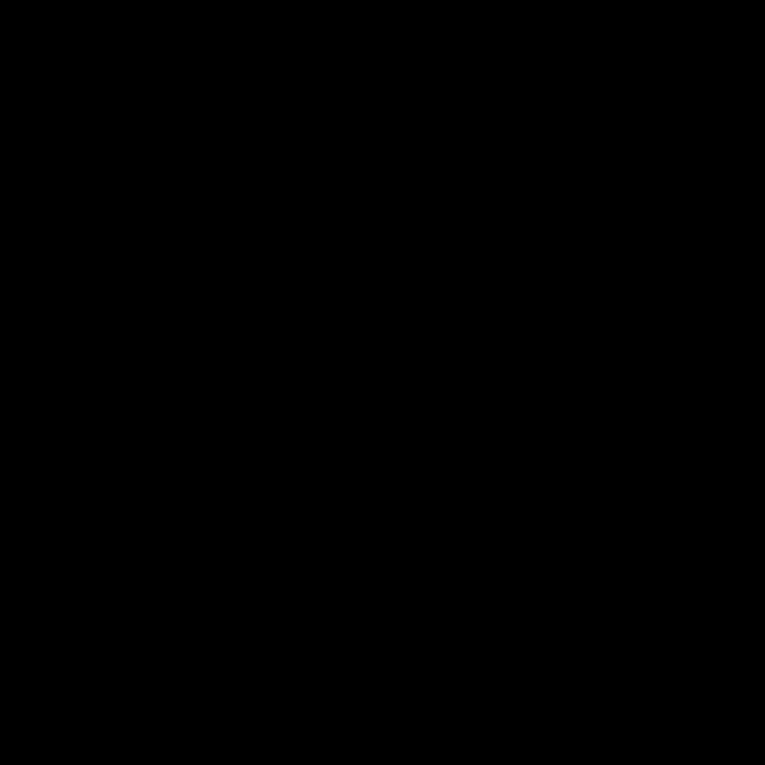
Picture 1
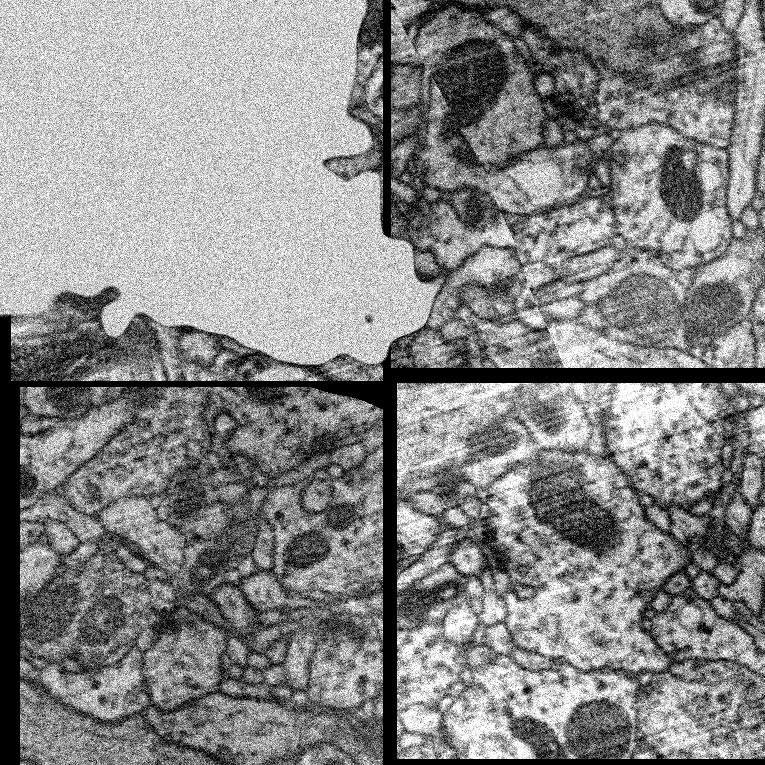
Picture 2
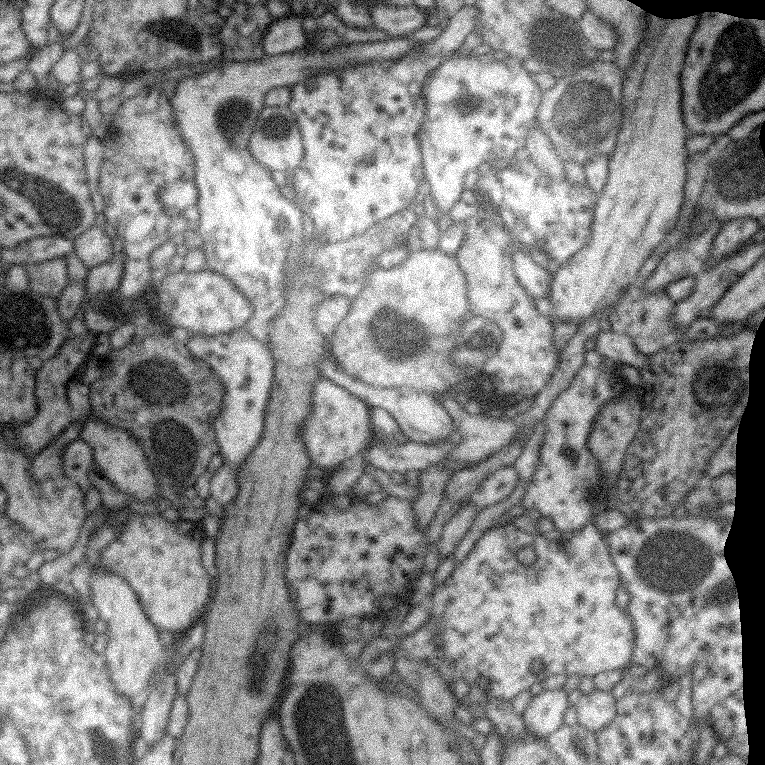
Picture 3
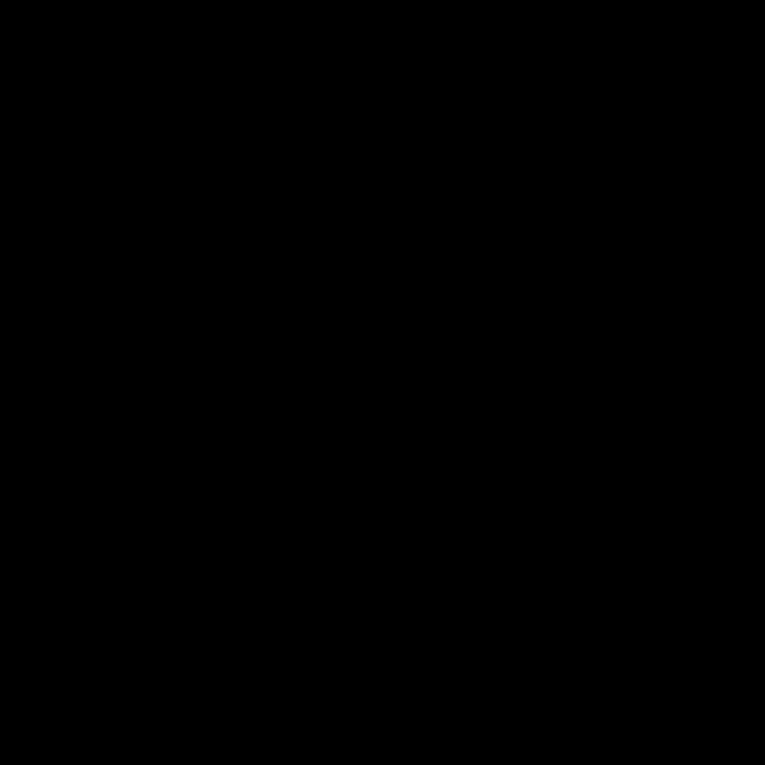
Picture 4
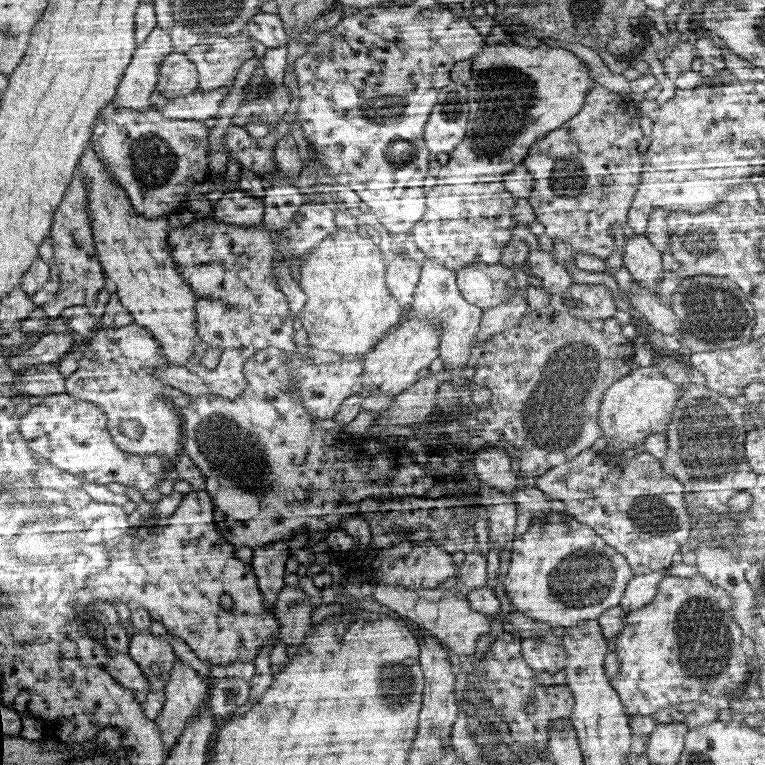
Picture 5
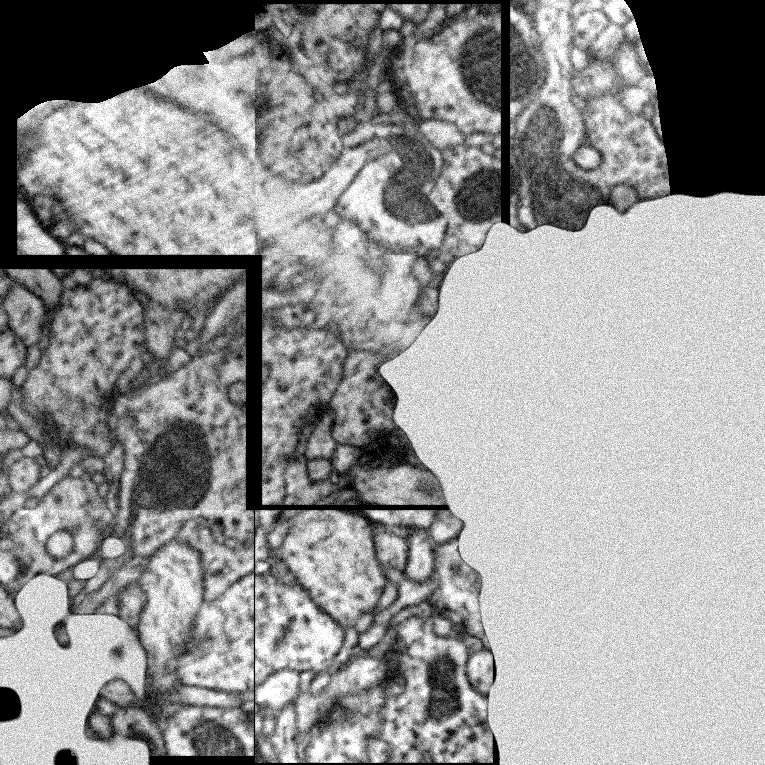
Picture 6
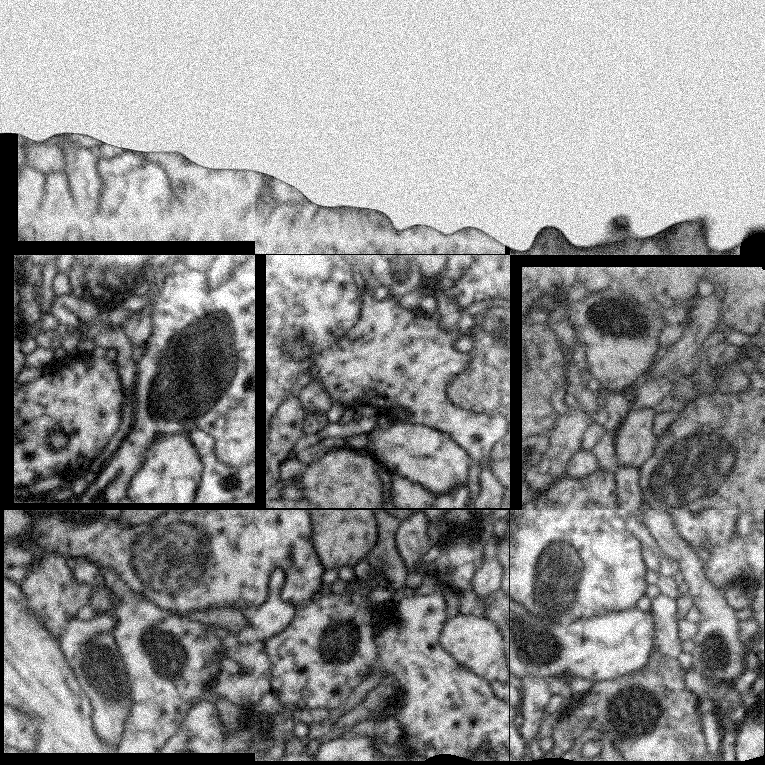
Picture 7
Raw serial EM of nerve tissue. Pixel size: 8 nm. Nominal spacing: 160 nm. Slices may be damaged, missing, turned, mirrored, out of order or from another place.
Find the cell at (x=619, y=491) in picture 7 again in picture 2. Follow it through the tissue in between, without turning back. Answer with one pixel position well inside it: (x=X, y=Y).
(x=355, y=546)

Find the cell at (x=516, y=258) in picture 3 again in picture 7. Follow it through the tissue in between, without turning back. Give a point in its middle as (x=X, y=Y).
(x=267, y=619)

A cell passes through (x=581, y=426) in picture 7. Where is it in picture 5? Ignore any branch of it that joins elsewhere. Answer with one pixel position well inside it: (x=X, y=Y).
(x=554, y=279)

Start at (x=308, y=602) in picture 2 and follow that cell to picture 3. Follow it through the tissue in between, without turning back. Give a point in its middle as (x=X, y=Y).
(x=95, y=248)

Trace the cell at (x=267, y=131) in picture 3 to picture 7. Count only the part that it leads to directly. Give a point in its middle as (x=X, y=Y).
(x=476, y=644)

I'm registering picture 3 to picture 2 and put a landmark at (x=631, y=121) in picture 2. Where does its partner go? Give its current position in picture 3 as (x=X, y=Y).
(x=401, y=172)

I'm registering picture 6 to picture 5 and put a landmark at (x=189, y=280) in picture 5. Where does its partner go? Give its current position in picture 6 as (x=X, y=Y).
(x=213, y=632)

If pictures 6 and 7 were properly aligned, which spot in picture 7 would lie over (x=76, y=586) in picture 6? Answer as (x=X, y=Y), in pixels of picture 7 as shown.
(x=72, y=483)

